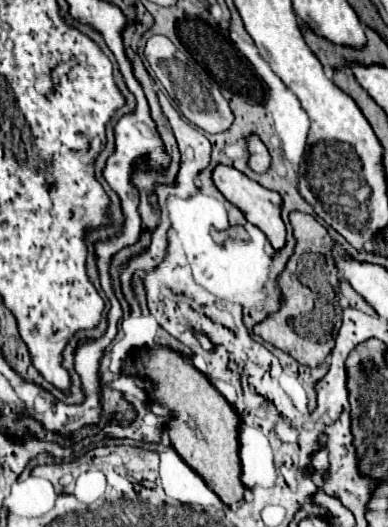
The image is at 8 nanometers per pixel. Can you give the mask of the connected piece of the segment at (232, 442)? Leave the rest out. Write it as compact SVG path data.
M152 349L152 353L140 353L136 355L136 367L140 369L140 377L148 377L154 381L154 403L164 407L170 415L170 425L166 433L170 435L172 447L180 453L180 457L206 481L206 485L226 503L238 503L244 499L244 483L240 479L242 467L240 467L240 441L238 441L238 425L240 417L236 409L216 391L216 387L202 375L188 357L180 355L174 349Z

